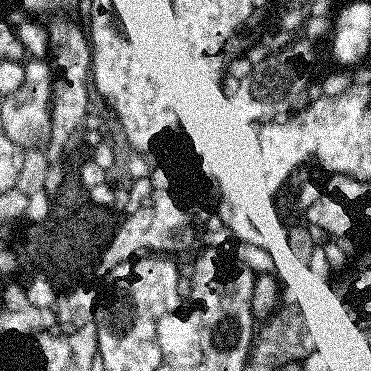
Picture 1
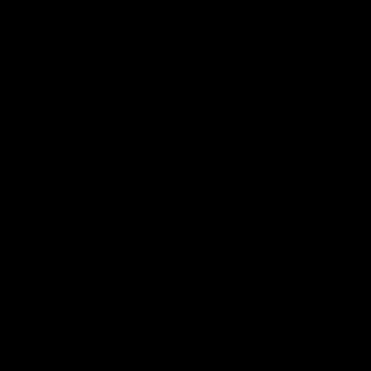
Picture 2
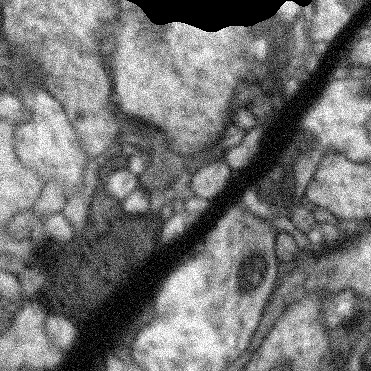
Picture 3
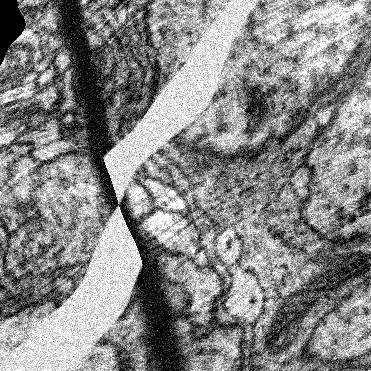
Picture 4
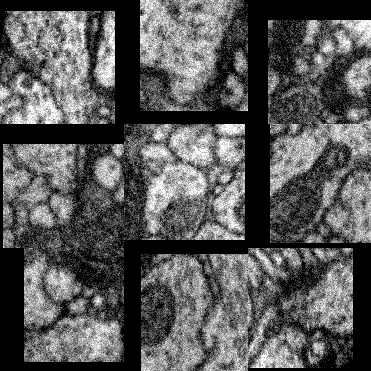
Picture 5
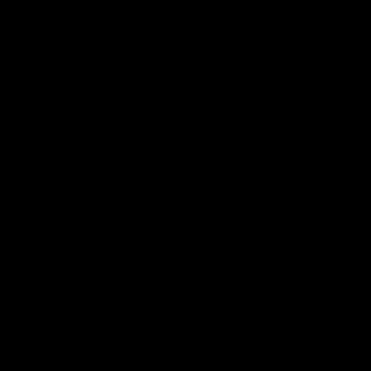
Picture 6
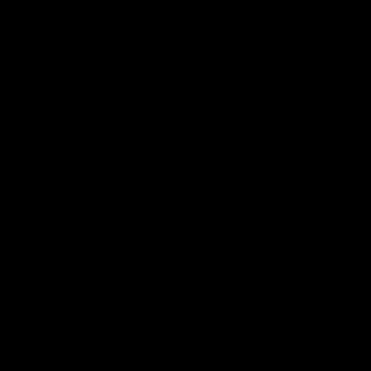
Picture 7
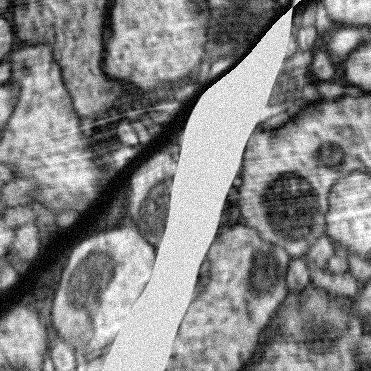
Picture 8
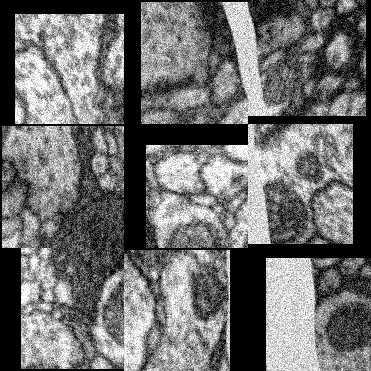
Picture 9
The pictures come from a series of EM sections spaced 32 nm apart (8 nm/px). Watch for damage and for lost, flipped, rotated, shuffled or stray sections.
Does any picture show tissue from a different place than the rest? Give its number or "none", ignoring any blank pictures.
4

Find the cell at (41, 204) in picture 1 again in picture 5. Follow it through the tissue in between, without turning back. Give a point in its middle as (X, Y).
(42, 217)

